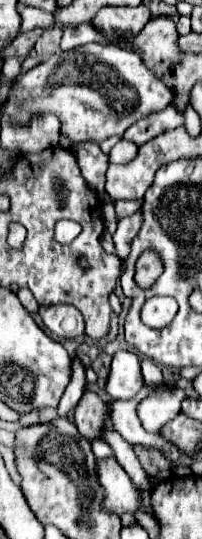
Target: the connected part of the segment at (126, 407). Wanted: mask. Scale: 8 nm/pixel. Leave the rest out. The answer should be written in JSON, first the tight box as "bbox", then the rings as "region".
{"bbox":[108,391,179,463],"region":[[[141,391],[135,399],[115,400],[108,405],[109,418],[113,427],[119,431],[119,435],[127,441],[127,443],[141,443],[141,445],[151,445],[157,447],[159,451],[165,451],[167,459],[171,459],[173,463],[179,457],[179,451],[175,445],[167,443],[161,435],[147,435],[145,429],[141,427],[137,415],[135,415],[135,407],[137,403],[147,395],[147,391]]]}

